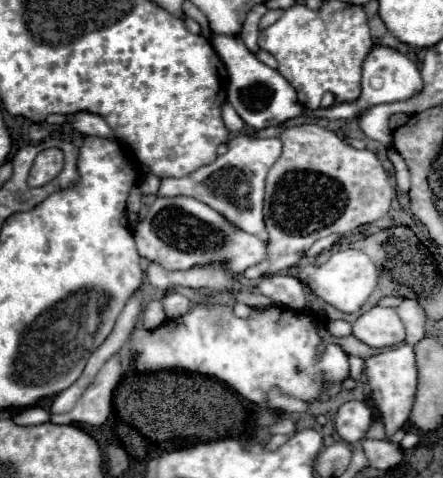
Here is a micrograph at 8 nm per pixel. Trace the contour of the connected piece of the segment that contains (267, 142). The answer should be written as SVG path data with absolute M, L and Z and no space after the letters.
M237 135L229 143L229 151L219 155L213 163L185 175L185 177L167 177L161 179L159 195L175 197L187 195L199 199L219 211L227 221L233 221L239 229L259 237L261 241L269 241L269 233L263 221L263 195L265 195L265 177L271 169L273 161L281 155L281 139L279 137L253 137L253 135Z

